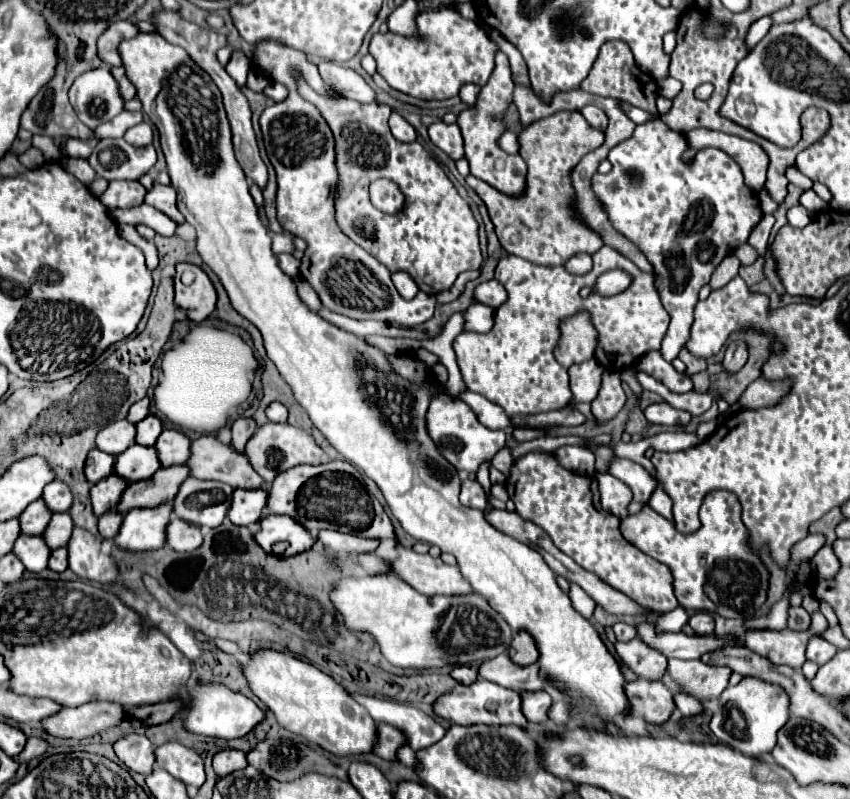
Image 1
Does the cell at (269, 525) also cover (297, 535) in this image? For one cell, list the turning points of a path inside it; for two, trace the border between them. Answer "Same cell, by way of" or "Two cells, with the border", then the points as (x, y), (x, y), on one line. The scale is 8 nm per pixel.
Same cell, by way of (296, 534)

